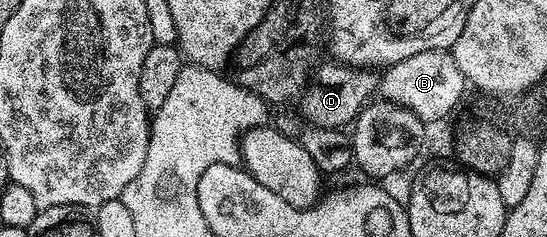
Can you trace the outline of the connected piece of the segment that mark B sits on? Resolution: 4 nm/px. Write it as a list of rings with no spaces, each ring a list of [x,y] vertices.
[[[443,48],[422,51],[390,65],[380,79],[379,92],[382,99],[394,104],[403,104],[424,122],[445,119],[458,106],[463,90],[467,88],[466,80],[456,64],[454,55],[450,51],[445,51],[447,50]]]

